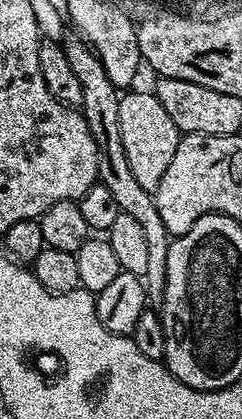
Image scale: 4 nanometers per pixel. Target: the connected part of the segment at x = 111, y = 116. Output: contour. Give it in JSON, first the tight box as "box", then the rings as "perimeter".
{"box":[62,38,170,269],"perimeter":[[[65,38],[62,50],[65,57],[68,58],[70,69],[78,77],[82,89],[80,103],[82,114],[100,150],[99,182],[104,183],[106,189],[110,189],[110,193],[114,193],[114,201],[118,201],[121,212],[134,217],[134,221],[138,221],[138,225],[142,225],[142,229],[146,233],[147,251],[150,253],[150,268],[158,269],[168,259],[170,236],[162,225],[162,217],[158,217],[153,192],[142,189],[142,185],[138,185],[138,181],[134,181],[134,173],[130,173],[130,165],[126,165],[126,153],[122,149],[122,133],[118,129],[118,105],[121,92],[106,75],[106,69],[102,67],[102,61],[97,57],[95,51],[84,42],[83,38],[75,38]]]}

